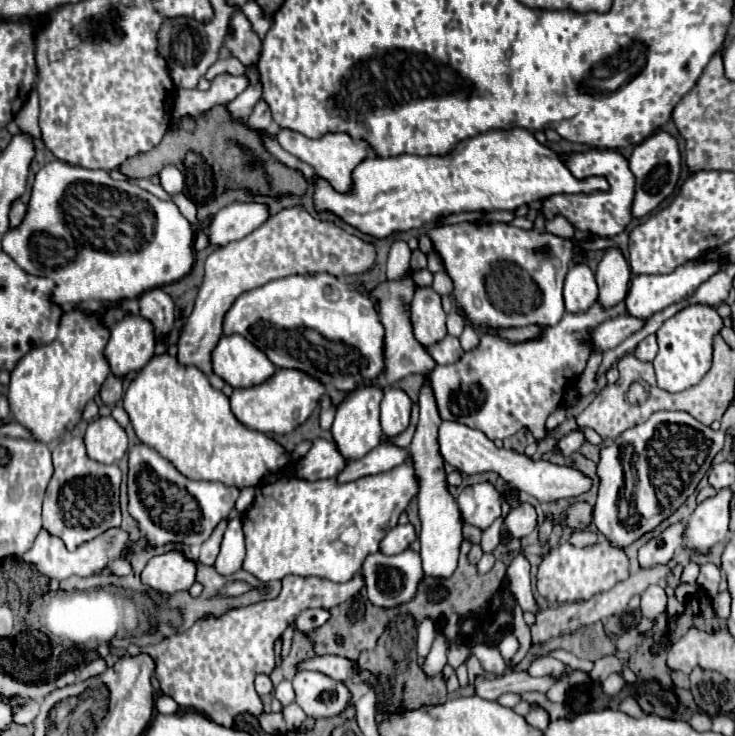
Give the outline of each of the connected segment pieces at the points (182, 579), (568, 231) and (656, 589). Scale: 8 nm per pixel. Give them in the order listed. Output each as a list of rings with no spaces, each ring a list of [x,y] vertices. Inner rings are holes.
[[[180,551],[152,557],[142,571],[142,581],[162,593],[190,589],[194,583],[194,563],[190,563]]]
[[[557,215],[554,219],[546,221],[546,230],[563,238],[572,240],[574,237],[574,227],[561,215]]]
[[[650,585],[644,593],[642,593],[642,603],[640,603],[640,611],[644,617],[658,617],[662,613],[666,613],[666,591],[660,585]]]

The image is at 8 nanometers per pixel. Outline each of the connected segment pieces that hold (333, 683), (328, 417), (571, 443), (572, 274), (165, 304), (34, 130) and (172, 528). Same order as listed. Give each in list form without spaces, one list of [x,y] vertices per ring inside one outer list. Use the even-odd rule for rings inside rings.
[[[298,671],[292,679],[296,703],[304,709],[308,717],[334,717],[340,715],[352,699],[350,689],[324,673],[318,671]]]
[[[324,395],[324,397],[320,399],[320,427],[322,427],[322,429],[330,429],[330,427],[332,427],[334,413],[336,413],[336,409],[334,409],[332,399],[330,399],[328,395]]]
[[[576,429],[576,431],[572,431],[570,435],[566,435],[566,437],[562,437],[562,439],[558,441],[558,449],[568,457],[570,453],[578,451],[578,449],[580,449],[580,445],[582,445],[584,441],[586,441],[584,433],[582,433],[580,429]]]
[[[586,263],[572,265],[564,279],[564,305],[570,313],[588,311],[598,299],[594,273]]]
[[[150,289],[140,295],[138,299],[140,311],[138,315],[152,323],[156,341],[162,341],[170,335],[174,327],[174,301],[162,289]]]
[[[30,93],[22,109],[16,114],[14,120],[22,131],[26,131],[32,139],[41,139],[41,131],[38,124],[40,112],[38,93]]]
[[[144,443],[128,449],[128,513],[150,547],[202,545],[216,525],[234,509],[238,493],[238,489],[222,483],[184,477],[170,461]]]

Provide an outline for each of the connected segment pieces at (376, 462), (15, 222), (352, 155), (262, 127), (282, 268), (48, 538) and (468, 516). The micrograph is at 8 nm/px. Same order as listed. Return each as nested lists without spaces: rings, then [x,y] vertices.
[[[382,439],[378,447],[374,447],[366,457],[358,461],[348,461],[344,471],[338,475],[338,481],[354,481],[364,475],[376,475],[390,471],[392,467],[402,465],[408,459],[408,449],[392,445],[388,439]]]
[[[14,201],[12,209],[10,209],[10,227],[12,227],[12,229],[18,227],[18,225],[22,223],[24,215],[26,215],[26,205],[24,205],[22,201]]]
[[[278,129],[276,131],[276,141],[294,157],[298,157],[300,161],[308,163],[314,167],[314,171],[328,179],[334,189],[338,189],[340,193],[346,193],[350,189],[350,173],[354,169],[354,165],[358,165],[362,159],[366,159],[368,155],[374,155],[370,145],[366,145],[366,141],[354,141],[352,137],[348,137],[346,133],[328,133],[320,139],[308,139],[302,133],[290,131],[290,129]]]
[[[258,101],[256,103],[256,107],[254,107],[252,115],[248,117],[246,125],[252,131],[274,131],[276,129],[276,125],[274,125],[274,121],[270,117],[270,109],[268,109],[266,101]]]
[[[304,207],[280,211],[244,239],[218,247],[206,259],[204,283],[198,289],[194,309],[186,319],[178,339],[178,363],[192,365],[206,375],[212,373],[212,351],[218,339],[222,337],[222,319],[234,299],[238,299],[242,293],[288,275],[306,275],[322,271],[340,277],[364,273],[372,267],[374,259],[376,251],[370,243],[358,239],[356,235],[348,235],[344,229],[336,227],[330,221],[320,221],[312,217],[304,211]]]
[[[42,529],[38,533],[34,545],[26,553],[22,553],[18,559],[24,565],[34,565],[48,579],[58,579],[58,581],[62,581],[66,577],[72,577],[72,575],[78,575],[78,577],[88,577],[88,575],[96,575],[96,573],[128,575],[130,573],[130,563],[122,557],[126,543],[128,543],[126,531],[122,531],[122,529],[108,529],[102,537],[96,537],[94,541],[88,541],[86,545],[78,547],[76,551],[68,551],[60,537],[48,535],[48,531]]]
[[[474,483],[462,489],[458,495],[458,507],[462,513],[462,521],[468,525],[474,525],[478,529],[488,529],[498,517],[500,517],[500,507],[502,501],[508,501],[510,507],[518,507],[518,491],[516,489],[506,489],[498,491],[494,483]]]

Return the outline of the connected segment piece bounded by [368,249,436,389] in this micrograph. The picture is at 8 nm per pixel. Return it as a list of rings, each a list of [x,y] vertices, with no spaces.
[[[414,249],[412,251],[412,257],[410,257],[410,269],[408,273],[404,275],[404,279],[386,279],[382,283],[378,283],[370,293],[368,297],[376,299],[378,301],[378,307],[380,307],[380,321],[386,329],[386,339],[384,339],[384,349],[386,349],[386,369],[378,375],[378,379],[374,381],[374,385],[378,385],[380,389],[392,385],[394,381],[400,381],[404,377],[408,377],[410,373],[420,373],[420,375],[428,375],[434,367],[436,367],[436,361],[432,359],[432,355],[416,341],[414,337],[414,329],[412,329],[412,321],[410,321],[410,301],[412,301],[412,295],[416,291],[416,283],[412,279],[412,273],[420,271],[427,266],[427,256],[420,251],[420,249]]]

